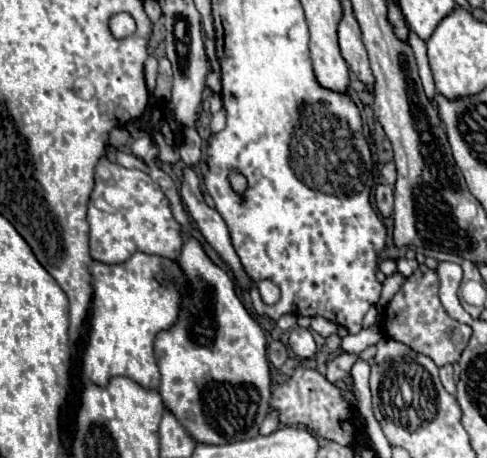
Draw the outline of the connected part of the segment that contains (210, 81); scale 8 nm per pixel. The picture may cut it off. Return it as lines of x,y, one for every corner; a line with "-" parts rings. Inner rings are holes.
217,59
210,61
210,68
208,78
206,78
206,84
208,84
208,88
210,88
214,94
218,94
218,92
221,91
221,70

